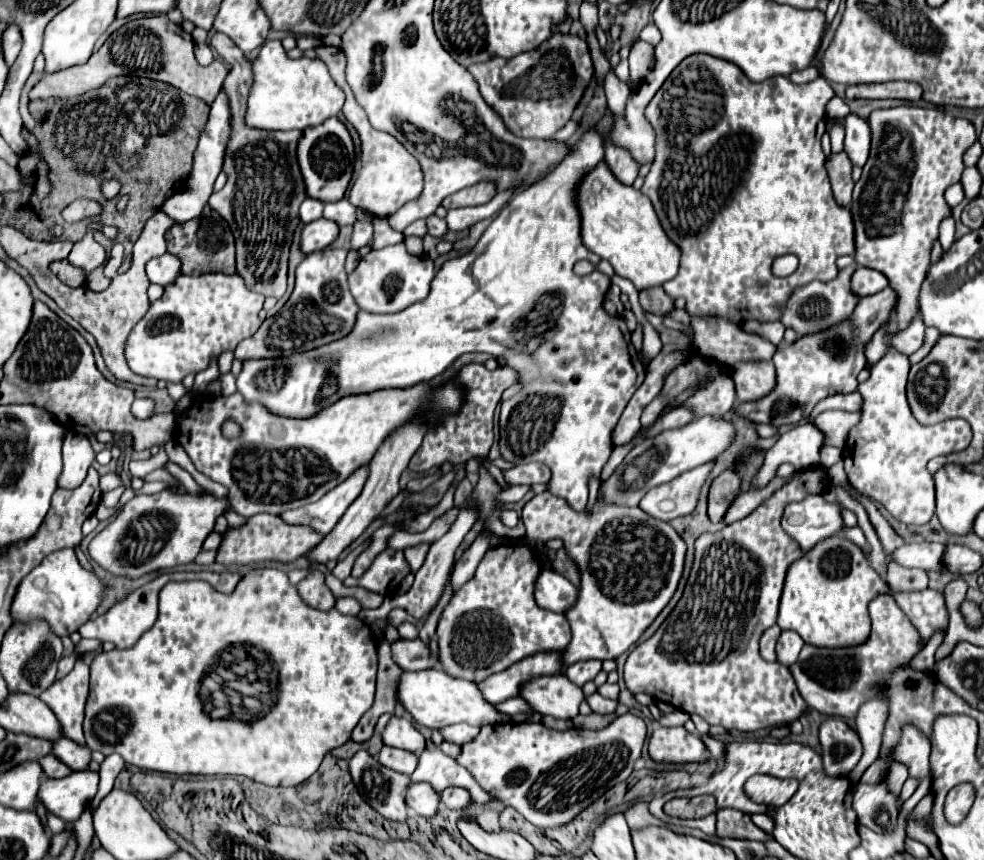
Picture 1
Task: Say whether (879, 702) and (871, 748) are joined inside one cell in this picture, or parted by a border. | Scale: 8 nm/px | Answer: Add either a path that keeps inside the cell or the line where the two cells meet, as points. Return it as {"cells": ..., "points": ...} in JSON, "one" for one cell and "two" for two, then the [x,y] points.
{"cells":"one","points":[[872,747]]}

